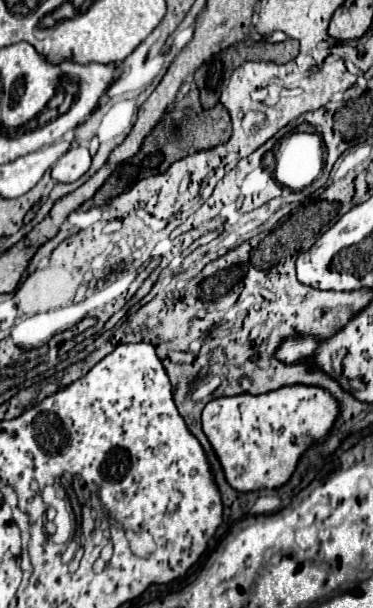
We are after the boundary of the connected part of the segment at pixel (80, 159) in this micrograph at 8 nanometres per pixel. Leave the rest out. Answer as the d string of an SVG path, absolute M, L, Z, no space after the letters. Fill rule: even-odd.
M72 147L52 167L52 179L56 183L72 183L90 169L90 153L86 147Z

